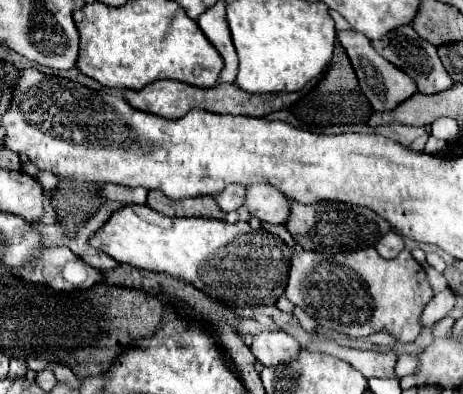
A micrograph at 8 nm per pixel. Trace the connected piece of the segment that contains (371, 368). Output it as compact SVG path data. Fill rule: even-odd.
M322 339L322 351L336 355L350 365L354 365L364 377L394 377L394 363L397 358L394 353L376 353L376 351L358 351L340 347L330 339Z

